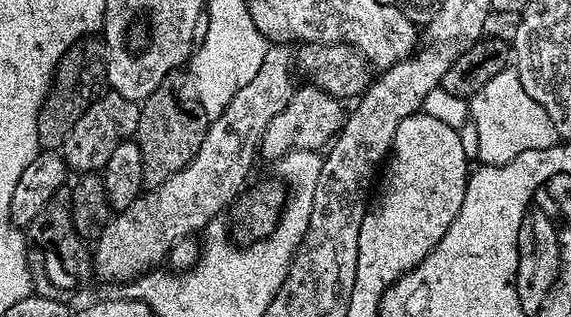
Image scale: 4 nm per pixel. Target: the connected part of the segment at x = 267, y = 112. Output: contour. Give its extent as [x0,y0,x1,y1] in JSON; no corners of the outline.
[92,43,294,280]

